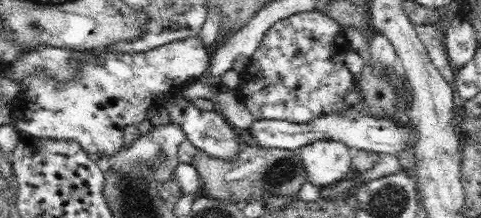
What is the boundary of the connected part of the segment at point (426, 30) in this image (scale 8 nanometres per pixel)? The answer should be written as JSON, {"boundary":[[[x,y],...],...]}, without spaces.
{"boundary":[[[440,25],[435,26],[417,26],[419,40],[424,44],[432,63],[438,71],[442,73],[444,79],[454,85],[455,76],[448,62],[446,50],[444,50],[444,29]]]}

